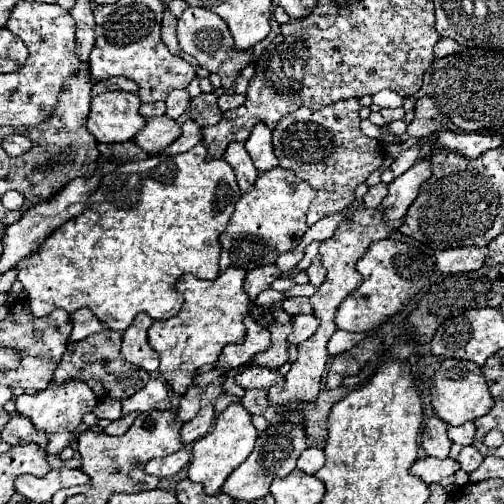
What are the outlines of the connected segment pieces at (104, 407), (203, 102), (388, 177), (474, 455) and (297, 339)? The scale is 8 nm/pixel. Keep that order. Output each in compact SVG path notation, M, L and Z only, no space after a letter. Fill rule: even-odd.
M102 402L102 404L98 404L96 406L96 410L92 410L94 414L96 414L96 418L106 418L106 420L110 420L110 422L114 422L114 420L118 420L120 416L122 416L122 410L120 410L120 402Z
M200 94L190 100L190 118L196 120L200 126L218 124L222 118L222 112L218 108L218 96L216 94Z
M412 146L410 150L404 150L404 152L392 162L392 166L382 172L382 182L384 182L384 184L390 184L396 176L404 174L418 158L420 158L420 146Z
M464 446L460 456L458 456L458 462L460 462L462 470L468 472L468 474L472 474L482 464L482 460L484 460L484 456L474 446Z
M296 314L292 316L292 334L288 336L290 344L300 344L308 336L312 336L318 328L320 320L314 314Z

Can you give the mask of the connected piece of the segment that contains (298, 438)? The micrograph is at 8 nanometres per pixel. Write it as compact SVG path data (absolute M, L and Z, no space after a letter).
M278 422L278 424L268 424L266 430L258 432L256 438L256 446L252 450L252 454L226 478L222 492L228 494L234 500L242 500L242 502L252 502L258 498L264 498L266 494L270 494L270 484L276 478L284 478L288 472L292 472L296 468L296 460L298 456L308 448L308 438L306 438L306 430L300 424L294 422Z

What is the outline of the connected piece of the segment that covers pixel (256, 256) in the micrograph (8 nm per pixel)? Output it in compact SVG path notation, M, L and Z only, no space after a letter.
M280 166L262 172L254 188L236 202L236 210L220 234L220 244L228 250L232 266L242 270L254 270L264 264L274 264L280 254L290 252L298 246L300 238L308 230L306 210L316 196L316 190L308 182L298 180L290 170Z

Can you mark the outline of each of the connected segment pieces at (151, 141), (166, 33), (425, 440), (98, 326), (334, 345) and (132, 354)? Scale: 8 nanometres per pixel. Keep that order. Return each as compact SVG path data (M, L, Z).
M156 116L146 122L144 130L140 130L140 134L136 134L134 140L148 154L160 154L166 146L170 146L176 138L180 138L180 134L182 128L176 120L168 116Z
M168 6L164 8L164 18L162 18L162 40L172 54L180 52L180 46L176 40L176 16L168 10Z
M432 416L426 426L424 426L424 432L422 432L422 448L426 450L428 456L434 456L434 458L446 458L448 452L450 452L450 446L452 442L448 440L446 436L446 422Z
M80 308L74 314L70 314L70 322L72 322L72 328L74 328L72 334L70 334L70 340L80 340L80 338L86 338L90 334L104 330L104 324L98 322L94 318L92 310L88 310L88 308Z
M336 330L334 336L328 342L328 354L336 356L342 354L346 350L350 350L356 342L360 342L362 338L366 338L366 334L356 334L356 332L346 332L346 330Z
M140 312L122 336L122 356L130 364L144 368L148 372L158 370L158 354L156 350L152 350L152 346L146 340L146 332L152 326L152 322L154 320L148 314Z

